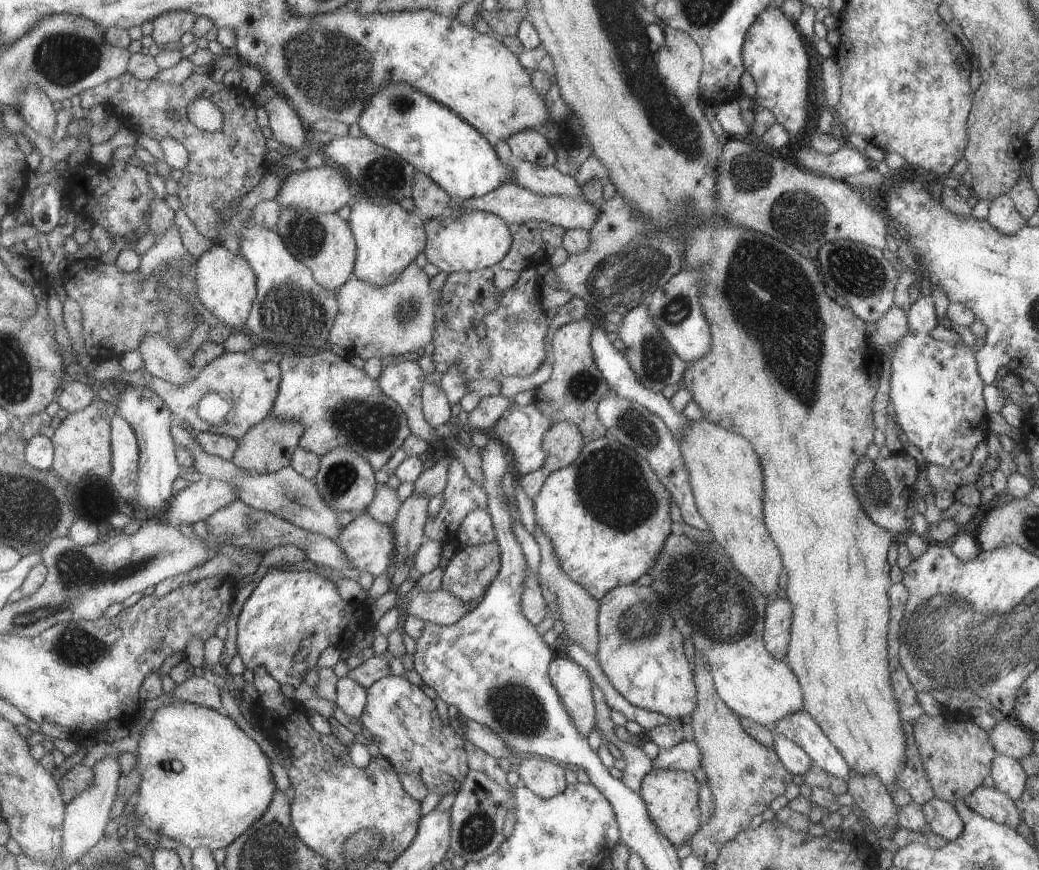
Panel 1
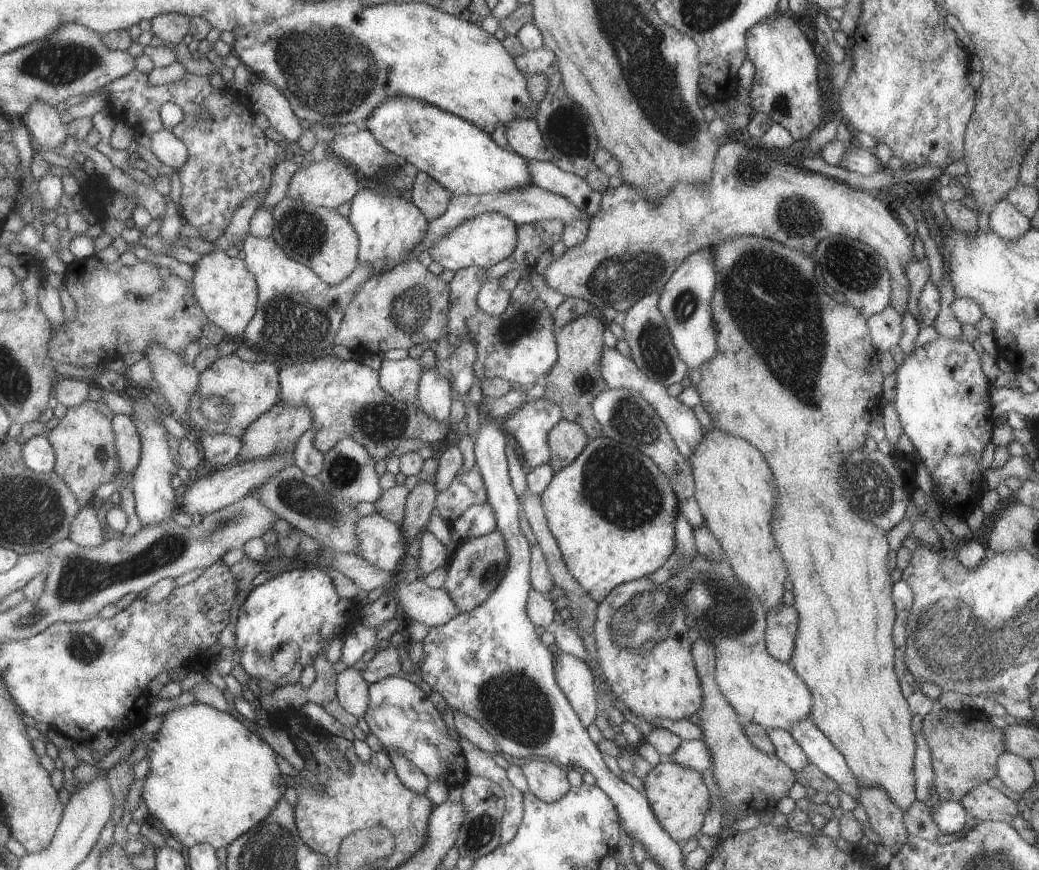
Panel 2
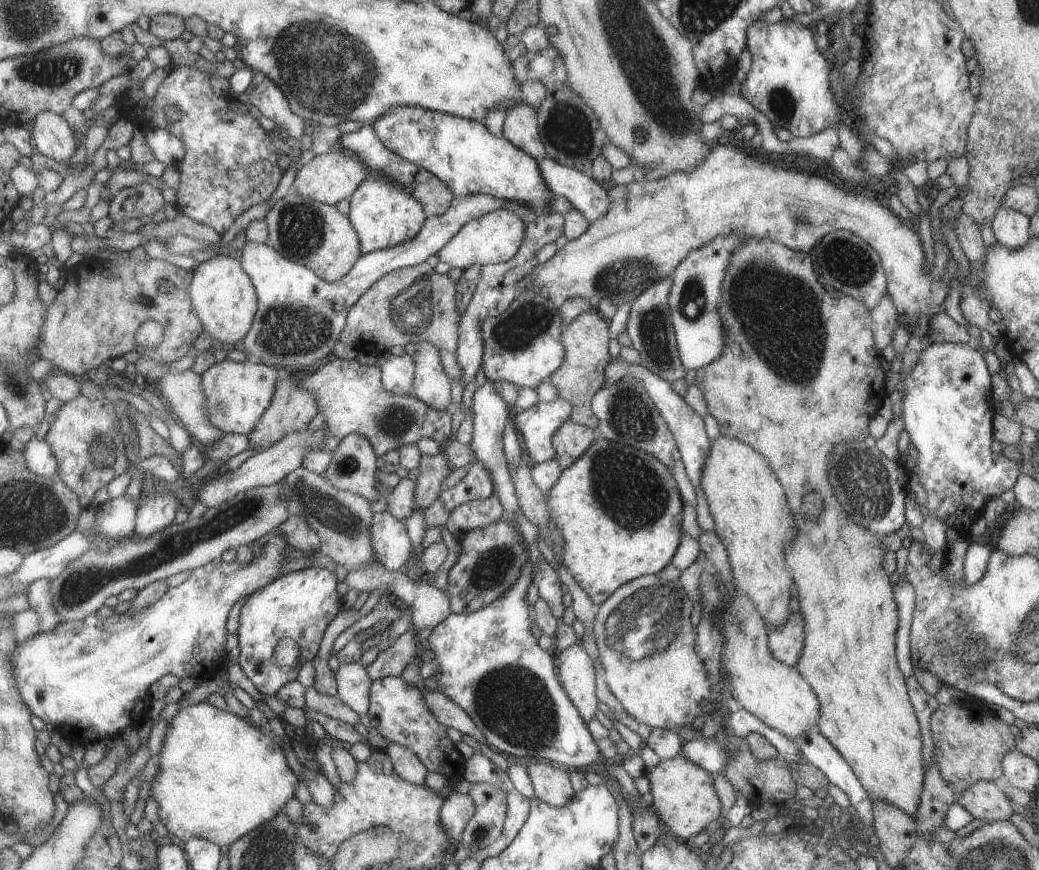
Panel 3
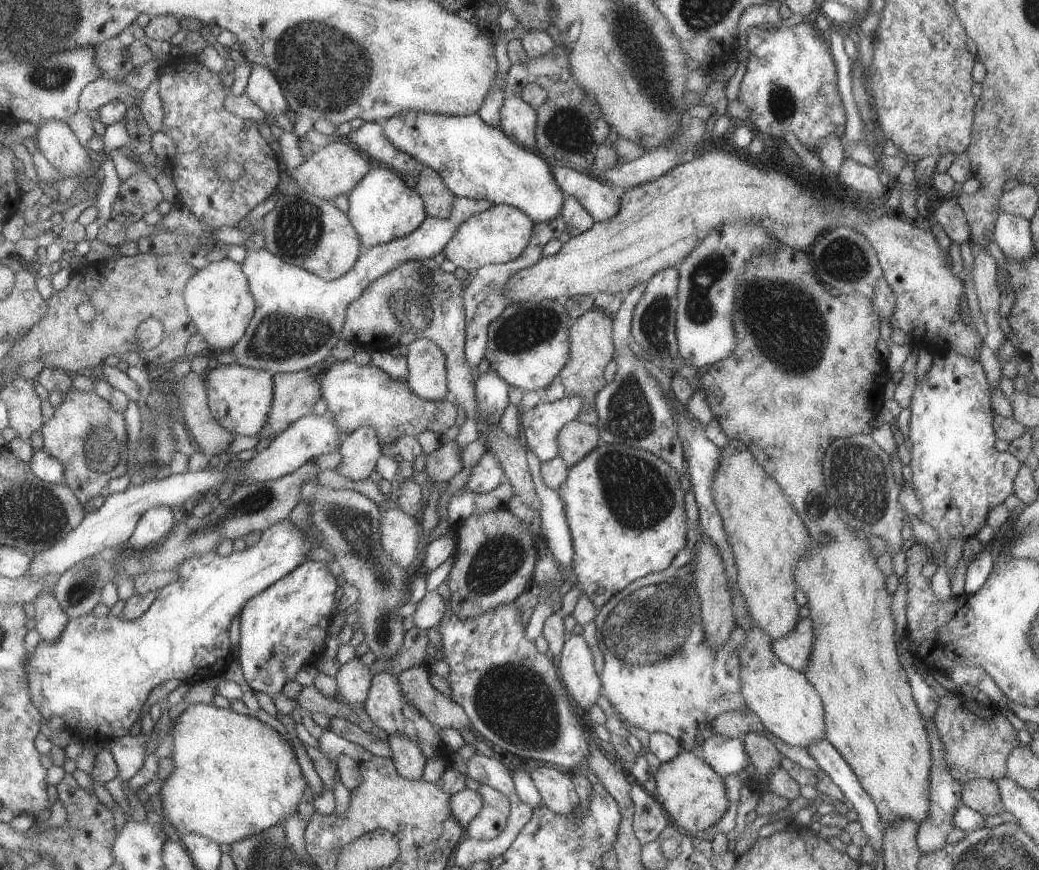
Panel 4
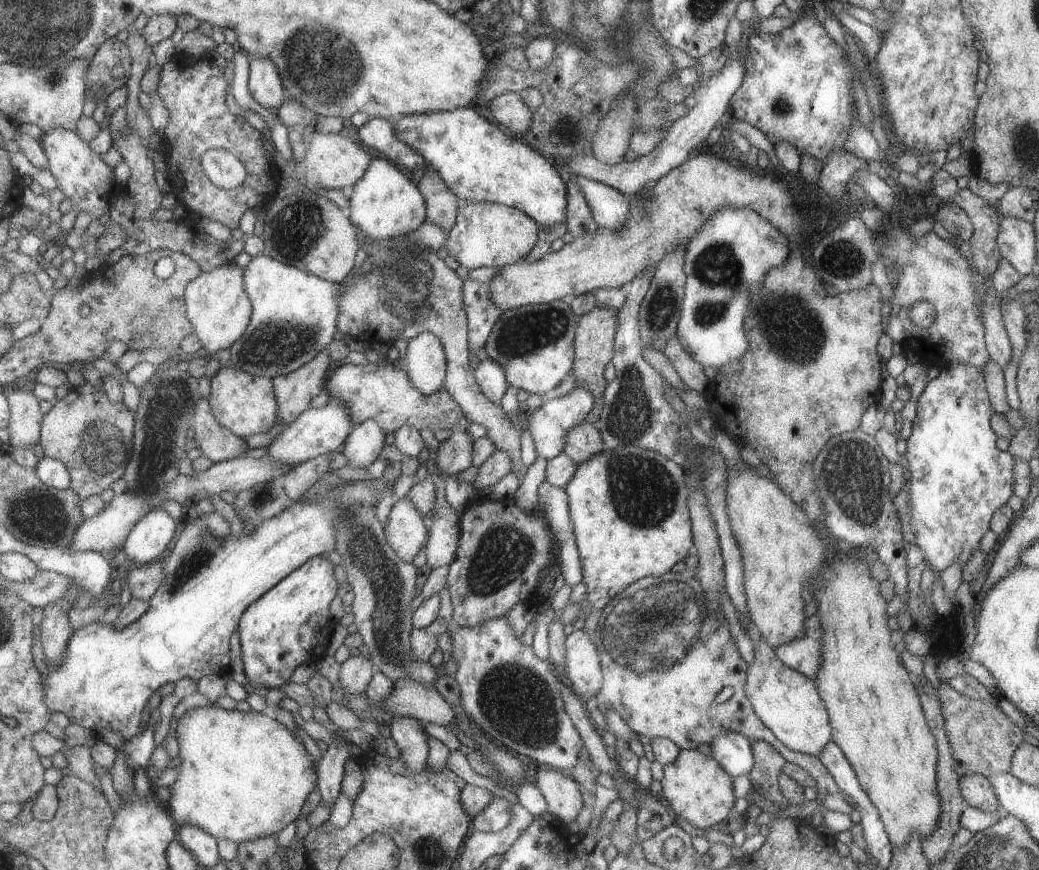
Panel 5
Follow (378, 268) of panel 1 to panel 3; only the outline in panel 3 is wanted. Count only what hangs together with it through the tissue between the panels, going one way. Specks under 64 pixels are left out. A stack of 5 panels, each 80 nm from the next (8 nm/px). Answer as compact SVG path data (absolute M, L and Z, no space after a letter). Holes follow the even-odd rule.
M373 176L365 179L353 192L348 199L349 211L348 219L353 225L353 230L357 233L360 256L373 252L374 250L392 247L402 242L411 240L423 226L426 216L419 202L417 202L411 195L405 194L402 187L391 181L389 178L383 176Z

